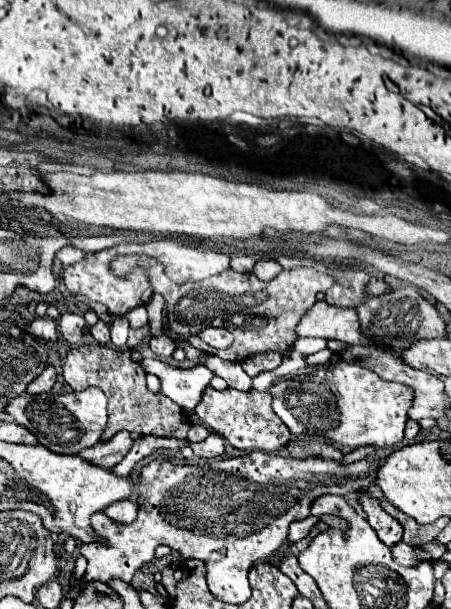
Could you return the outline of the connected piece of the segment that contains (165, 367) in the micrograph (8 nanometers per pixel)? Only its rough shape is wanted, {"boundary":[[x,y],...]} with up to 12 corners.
{"boundary":[[143,358],[145,372],[183,410],[199,404],[213,378],[205,366],[175,368]]}

